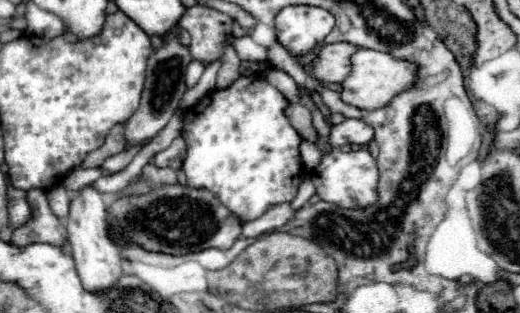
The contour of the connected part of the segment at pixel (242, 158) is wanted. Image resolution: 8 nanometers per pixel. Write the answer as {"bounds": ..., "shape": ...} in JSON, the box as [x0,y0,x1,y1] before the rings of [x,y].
{"bounds":[182,76,302,222],"shape":[[[242,76],[230,88],[214,90],[204,96],[196,106],[184,112],[182,136],[188,142],[188,154],[182,162],[182,172],[186,174],[186,184],[190,188],[206,188],[214,192],[226,208],[230,208],[242,222],[260,218],[268,208],[292,202],[298,184],[302,180],[302,160],[300,160],[300,136],[290,126],[284,116],[286,98],[258,76]]]}

